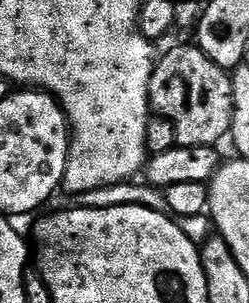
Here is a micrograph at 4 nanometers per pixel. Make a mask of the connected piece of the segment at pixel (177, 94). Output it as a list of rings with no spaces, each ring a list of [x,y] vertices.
[[[173,48],[166,56],[164,53],[158,59],[151,74],[150,105],[157,100],[185,100],[185,112],[163,114],[163,110],[158,110],[156,115],[175,126],[175,136],[180,147],[201,146],[201,128],[191,128],[191,114],[187,114],[187,104],[189,100],[233,100],[233,77],[226,69],[211,62],[211,58],[207,58],[207,54],[201,48]]]

